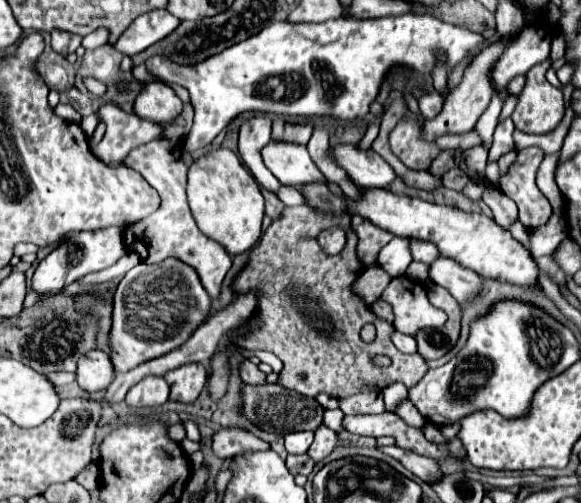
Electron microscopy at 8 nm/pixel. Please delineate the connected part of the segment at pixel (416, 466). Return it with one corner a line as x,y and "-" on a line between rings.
380,446
378,450
382,450
384,454
396,458
406,470
410,470
414,476
422,478
422,480
430,480
430,478
440,478
442,472
436,464
436,460
432,458
426,458
426,456
418,456
410,450
404,450
404,448
398,448
398,446

